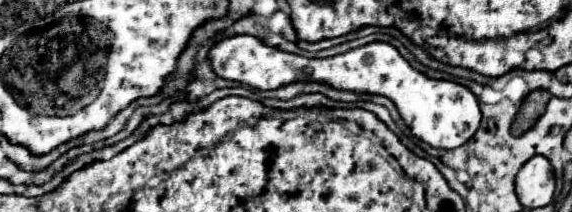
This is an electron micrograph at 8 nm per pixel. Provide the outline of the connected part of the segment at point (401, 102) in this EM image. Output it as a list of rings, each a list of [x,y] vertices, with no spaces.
[[[237,35],[217,43],[209,51],[211,67],[219,77],[245,83],[249,87],[271,91],[295,81],[317,81],[327,83],[333,89],[353,91],[353,93],[375,93],[391,99],[399,109],[401,119],[407,123],[411,133],[437,149],[455,149],[467,143],[479,129],[481,111],[477,97],[463,85],[453,81],[437,81],[415,71],[395,47],[387,43],[369,43],[351,49],[343,55],[327,59],[307,59],[303,55],[285,53],[281,49],[269,47],[257,37]]]

